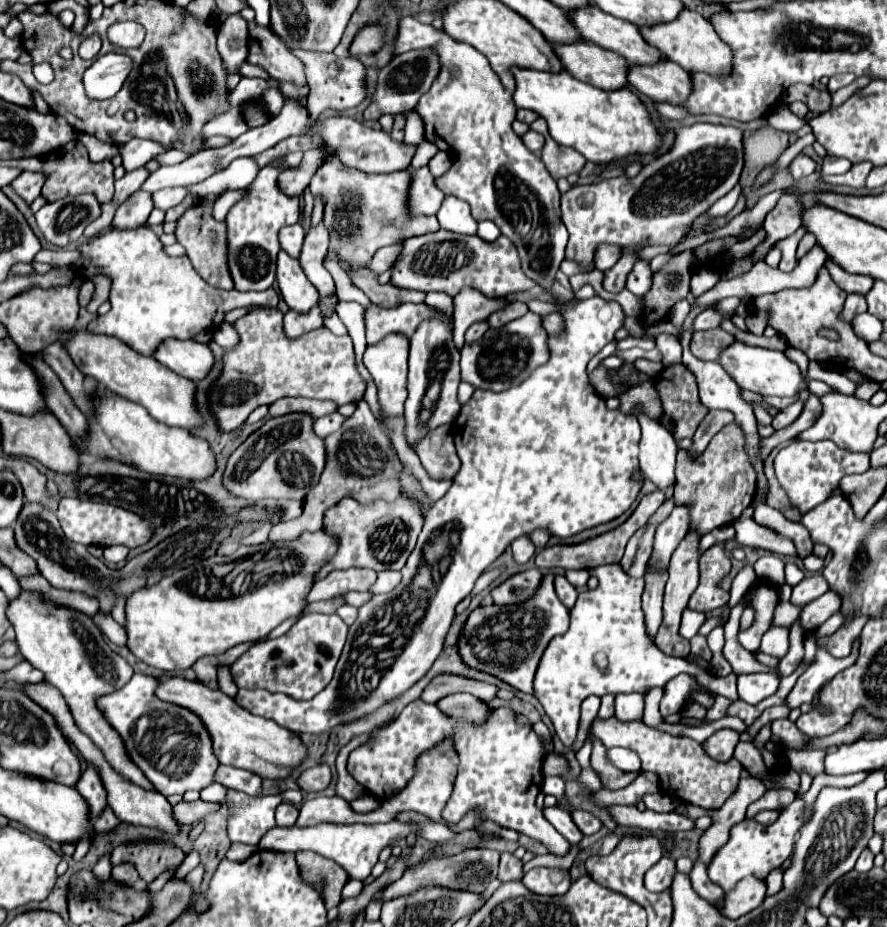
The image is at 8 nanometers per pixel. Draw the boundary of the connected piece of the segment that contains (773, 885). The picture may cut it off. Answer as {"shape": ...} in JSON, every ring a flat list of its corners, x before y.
{"shape":[[781,865,767,875,767,879,765,879,765,881,767,881,767,895,779,891,779,887,781,887,781,877,783,877,783,867,781,867]]}

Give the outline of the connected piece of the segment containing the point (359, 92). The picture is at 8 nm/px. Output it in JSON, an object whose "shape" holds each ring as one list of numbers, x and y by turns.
{"shape":[[293,51,303,63,307,71,307,79,311,79,311,93,307,97,307,113,315,121,319,113,325,109,351,109,365,101,367,97,367,67,357,57,335,57,329,55,315,55,307,51]]}

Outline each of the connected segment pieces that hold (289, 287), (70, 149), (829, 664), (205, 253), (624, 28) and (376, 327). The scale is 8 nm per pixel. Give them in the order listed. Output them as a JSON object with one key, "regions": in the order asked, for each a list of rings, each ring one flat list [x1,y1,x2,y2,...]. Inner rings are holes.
{"regions":[[[285,251,279,253,277,261,277,283,281,289,281,295,289,309,297,313,307,313,311,307,319,303,319,291,315,285,305,277,301,265,297,259,289,257]],[[75,141,75,143,67,143,67,147,61,147,59,151,53,151,45,157,31,157,31,159,11,159,5,161,3,165,7,167,19,167,23,171,39,171,45,175,45,185,43,185,43,199,45,201,57,201,63,199,67,195,81,195,81,193,93,193,97,197,99,203,108,203,113,199,114,195,114,169,111,161,101,161,101,163,93,163,87,157,87,149]],[[860,637,853,642,852,652,849,657,843,659,835,659,825,647,817,647,817,655,815,661,811,663,811,667,807,667,807,671,797,679,795,687,791,689,791,693,787,695,787,705,791,709,801,707,801,703,811,703,811,699,815,697,815,693,819,691,819,687,823,687,825,683,829,683,839,671,847,669,853,661,857,659]],[[201,199,199,205,191,205,179,217,175,235,177,235,177,241,185,247,195,271,209,285,219,287,219,289,233,289,233,279,231,279,227,261,223,257,223,225,225,225,225,221,215,221,213,219,213,205,215,205,215,201,207,201,207,199],[213,235,215,235,215,239,213,239]],[[595,5,579,9,579,11,569,11,569,19,575,23,575,27,579,29,579,33,583,35,585,41,595,43,595,45,599,45,599,47,603,47,607,51,619,53,633,65,655,65,655,63,659,63,663,59,663,55,643,39,637,25,615,19,613,15,607,15,605,11,599,11,599,7,595,7]],[[403,303,395,309,381,309,371,305,365,311,365,327,367,327,367,343,379,343,389,333,401,333,407,339,413,337,417,327,431,319,441,319,453,329,453,317,427,307,427,303]]]}

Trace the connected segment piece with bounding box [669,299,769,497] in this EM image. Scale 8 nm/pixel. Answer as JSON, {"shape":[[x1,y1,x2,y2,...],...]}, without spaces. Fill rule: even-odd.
{"shape":[[679,299,673,307,671,307,671,313,669,313,669,321,679,327,679,339,681,339,681,345,683,345,683,363,685,367,691,367,691,371,695,371,695,377,697,377,697,383,699,383,699,397,701,397,701,403,707,407,707,409,729,409,735,413,735,421,739,423,741,431,745,433,746,451,747,455,751,457,751,463,755,463,755,471,757,473,757,493,761,493,765,497,769,493,769,481,765,477,764,466,758,455,760,441,762,437,757,431,757,419,753,415,753,409,751,405,747,405,743,399,741,399,741,389,739,385,727,375,727,371,717,363,717,361,701,361,697,359,691,349,689,349,689,339,691,339,691,329,683,329,683,323,685,323,685,317,687,313,691,311,691,305,687,299]]}

